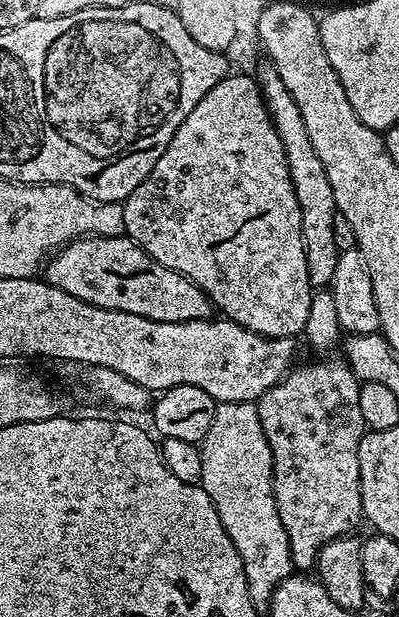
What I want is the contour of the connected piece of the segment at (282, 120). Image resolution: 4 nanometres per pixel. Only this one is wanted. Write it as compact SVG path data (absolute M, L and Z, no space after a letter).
M275 68L267 69L258 74L258 85L260 95L268 108L268 115L282 140L290 172L290 184L294 184L294 196L298 196L298 208L302 216L302 244L306 252L306 272L313 287L328 288L331 287L334 268L338 264L341 251L334 244L334 216L338 212L334 188L330 188L330 176L326 176L326 168L322 160L318 160L314 144L310 144L310 132L306 132L306 124L302 120L298 104L294 104L290 92L286 92L286 84L282 84Z

